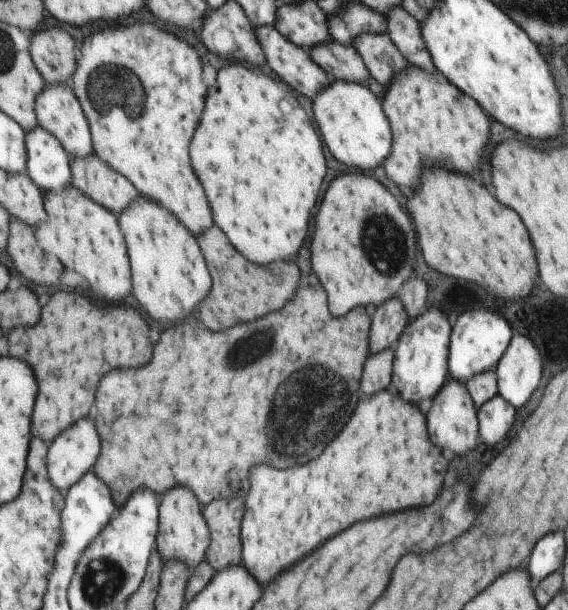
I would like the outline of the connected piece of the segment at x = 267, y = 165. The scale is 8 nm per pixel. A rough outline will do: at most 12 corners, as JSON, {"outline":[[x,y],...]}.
{"outline":[[219,69],[189,144],[213,224],[289,260],[327,166],[297,100]]}

